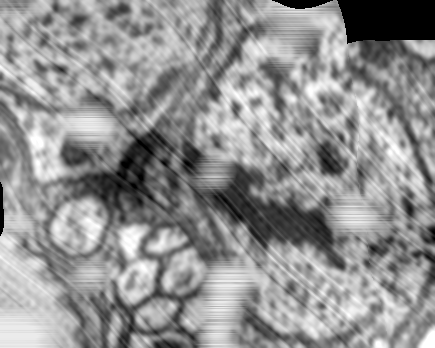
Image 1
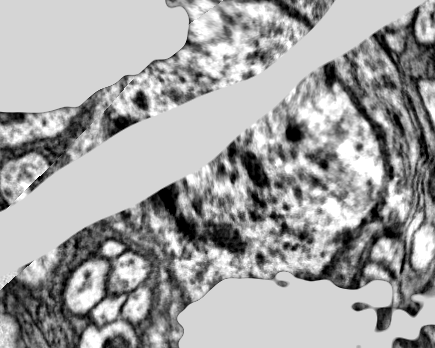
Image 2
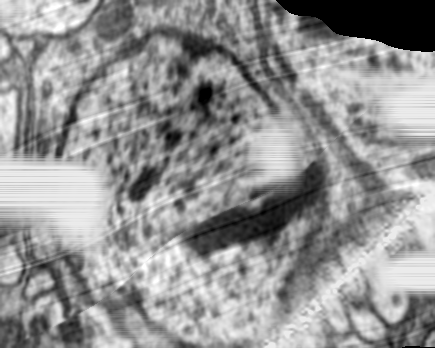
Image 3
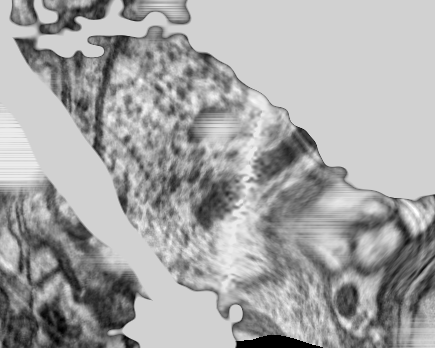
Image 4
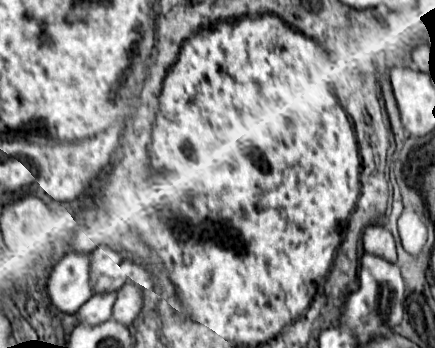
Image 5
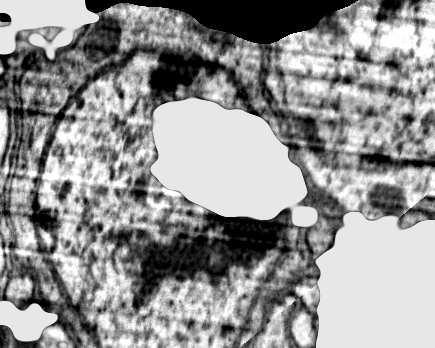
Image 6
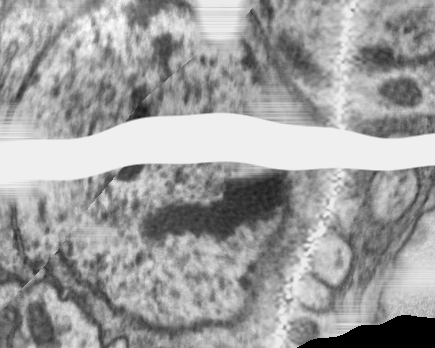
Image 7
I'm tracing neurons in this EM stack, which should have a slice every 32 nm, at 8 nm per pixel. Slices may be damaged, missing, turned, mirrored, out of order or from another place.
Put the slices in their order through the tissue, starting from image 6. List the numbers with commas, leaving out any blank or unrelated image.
6, 1, 7, 3, 4, 5, 2

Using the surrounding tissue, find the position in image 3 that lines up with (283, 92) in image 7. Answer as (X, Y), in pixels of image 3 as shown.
(310, 147)

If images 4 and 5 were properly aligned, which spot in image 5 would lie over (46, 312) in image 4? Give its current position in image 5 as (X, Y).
(389, 292)

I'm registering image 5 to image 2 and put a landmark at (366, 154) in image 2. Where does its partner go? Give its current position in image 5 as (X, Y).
(342, 145)

